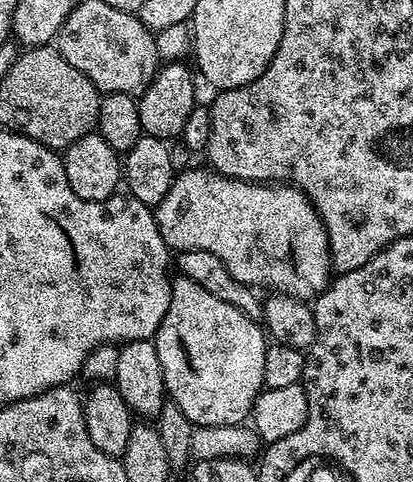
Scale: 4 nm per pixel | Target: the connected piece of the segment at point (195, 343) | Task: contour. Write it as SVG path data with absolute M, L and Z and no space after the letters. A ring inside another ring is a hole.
M177 276L172 279L171 302L167 304L167 316L159 324L151 341L159 352L159 364L163 364L163 380L168 401L183 411L194 427L215 425L242 425L252 415L255 400L265 386L263 380L263 356L267 334L258 323L251 321L239 308L211 296L207 288L199 288L195 280Z

